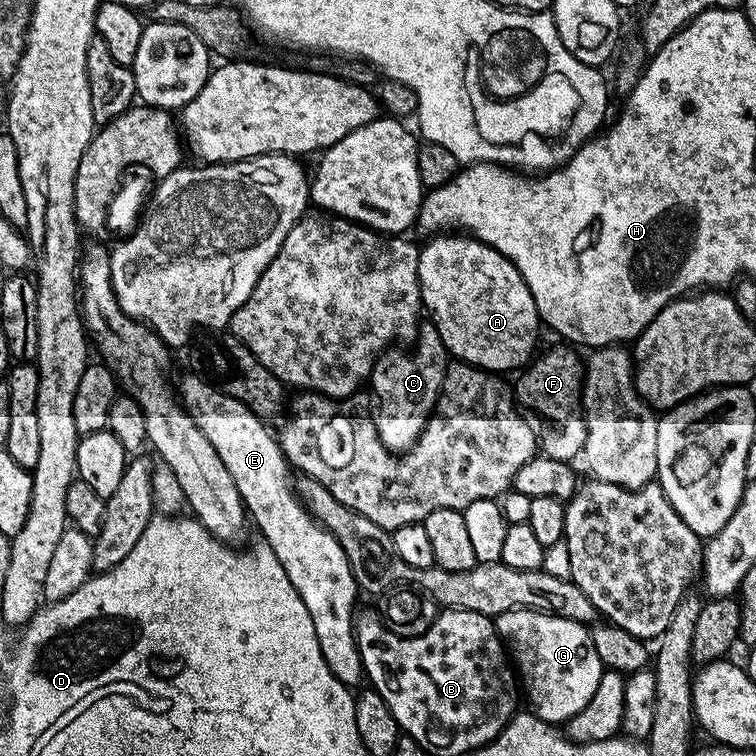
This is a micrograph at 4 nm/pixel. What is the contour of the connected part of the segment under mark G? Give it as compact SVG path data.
M515 608L495 617L500 639L510 649L518 669L522 688L528 691L531 711L549 724L566 722L582 706L594 698L600 675L606 667L598 658L589 629L583 624L554 616L551 612L535 612L533 608Z

